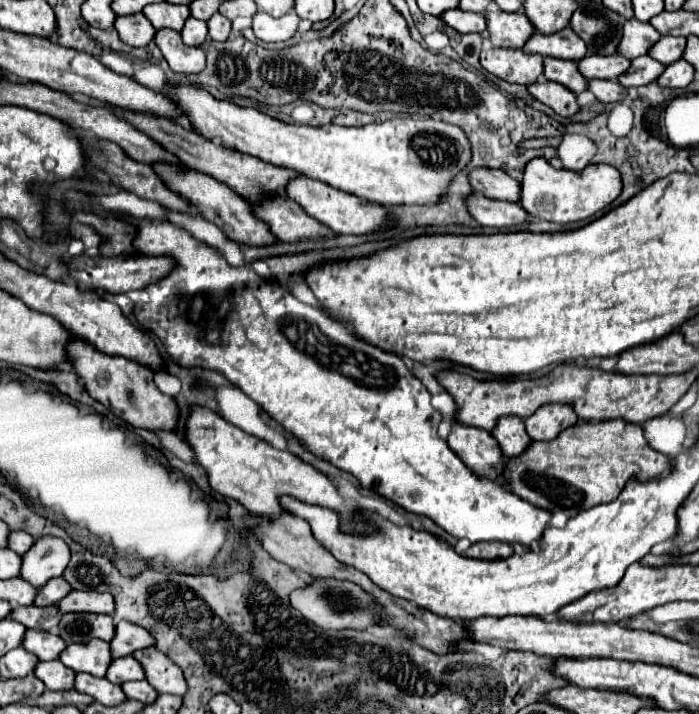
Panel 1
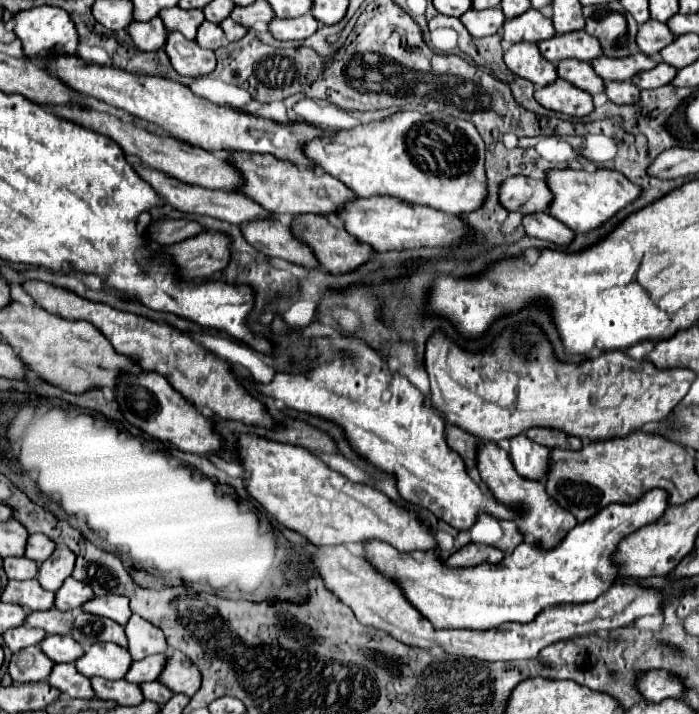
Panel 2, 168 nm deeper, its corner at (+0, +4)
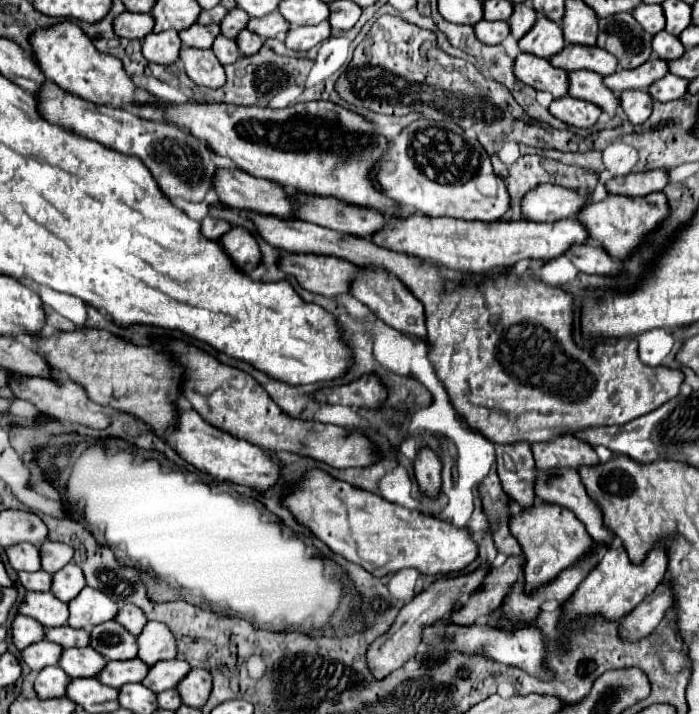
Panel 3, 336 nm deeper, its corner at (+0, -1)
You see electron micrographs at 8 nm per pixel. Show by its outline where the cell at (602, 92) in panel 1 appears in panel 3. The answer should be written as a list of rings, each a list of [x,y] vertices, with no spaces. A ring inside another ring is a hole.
[[[631,89],[631,91],[623,91],[619,95],[619,105],[633,125],[641,125],[651,115],[653,99],[647,91]]]

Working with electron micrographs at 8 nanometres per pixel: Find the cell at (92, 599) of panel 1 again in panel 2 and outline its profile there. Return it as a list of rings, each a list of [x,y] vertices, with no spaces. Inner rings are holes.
[[[105,594],[105,596],[97,596],[91,602],[87,602],[87,606],[83,608],[95,616],[103,616],[103,618],[111,618],[117,624],[125,626],[131,618],[131,608],[129,608],[129,598],[127,596],[117,596],[117,594]]]

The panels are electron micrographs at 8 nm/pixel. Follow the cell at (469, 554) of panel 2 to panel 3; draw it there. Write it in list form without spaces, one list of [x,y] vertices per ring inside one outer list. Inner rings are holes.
[[[483,563],[479,565],[475,571],[471,573],[459,573],[459,575],[445,575],[445,577],[439,577],[437,581],[433,581],[425,591],[421,591],[419,595],[415,595],[395,617],[393,625],[389,627],[387,633],[379,635],[371,647],[369,647],[369,653],[367,653],[367,659],[369,659],[369,667],[373,669],[375,677],[381,679],[385,675],[389,675],[391,671],[403,667],[409,659],[415,657],[417,653],[417,647],[421,645],[421,631],[423,627],[447,617],[447,613],[451,613],[451,607],[453,603],[457,603],[463,595],[469,595],[475,587],[479,587],[483,583],[483,579],[487,577],[489,573],[489,565]]]

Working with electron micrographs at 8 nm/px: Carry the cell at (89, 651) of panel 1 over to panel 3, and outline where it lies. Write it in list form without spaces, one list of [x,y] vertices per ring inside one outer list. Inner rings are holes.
[[[139,657],[127,659],[127,661],[107,661],[107,667],[95,675],[99,683],[109,685],[109,687],[121,687],[125,683],[139,683],[145,679],[149,671],[149,665],[145,665]]]

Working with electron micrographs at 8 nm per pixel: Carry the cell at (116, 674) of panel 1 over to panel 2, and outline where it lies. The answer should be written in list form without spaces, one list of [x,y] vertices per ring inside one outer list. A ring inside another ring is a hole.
[[[155,654],[151,658],[139,660],[131,664],[131,670],[127,672],[127,682],[133,684],[141,684],[141,682],[155,682],[159,678],[159,674],[163,672],[163,666],[167,664],[169,656],[167,654]]]

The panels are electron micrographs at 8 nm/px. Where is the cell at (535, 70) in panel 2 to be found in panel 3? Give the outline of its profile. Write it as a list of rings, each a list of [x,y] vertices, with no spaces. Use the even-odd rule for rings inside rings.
[[[519,53],[515,57],[513,73],[525,85],[537,91],[549,91],[555,99],[567,95],[567,87],[569,87],[567,71],[553,67],[543,57],[537,57],[531,53]]]

